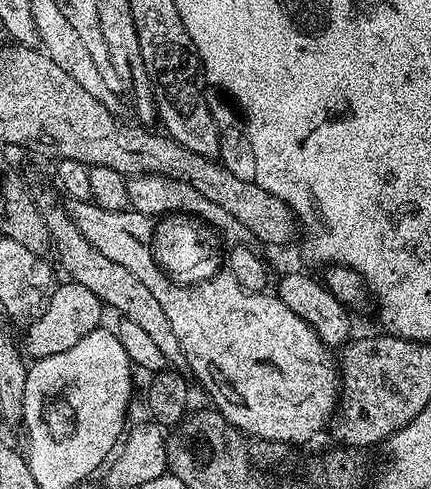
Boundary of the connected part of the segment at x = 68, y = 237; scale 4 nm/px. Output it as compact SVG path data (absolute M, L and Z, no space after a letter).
M67 209L47 211L44 214L44 223L52 237L55 257L60 257L60 266L68 273L67 277L73 282L90 288L90 292L94 292L94 296L98 296L105 307L113 306L120 318L131 320L134 324L138 324L138 328L143 328L150 336L150 340L158 344L162 356L166 356L169 363L183 363L184 353L178 344L178 336L174 336L174 328L170 328L170 320L166 320L158 300L154 300L154 295L150 293L150 288L146 288L146 284L142 284L138 276L126 272L122 264L114 264L114 260L102 256L102 252L98 252L98 248L94 248L94 244L90 244L82 236L82 232L78 232L78 228L68 216Z

